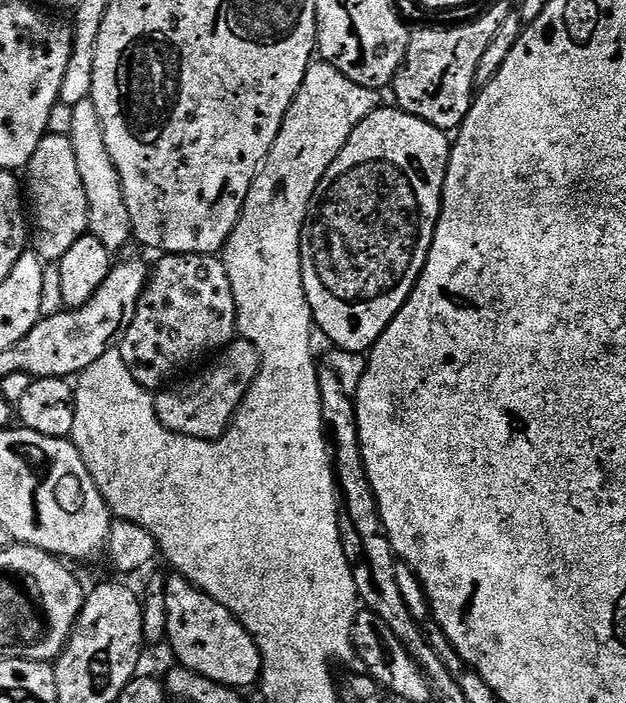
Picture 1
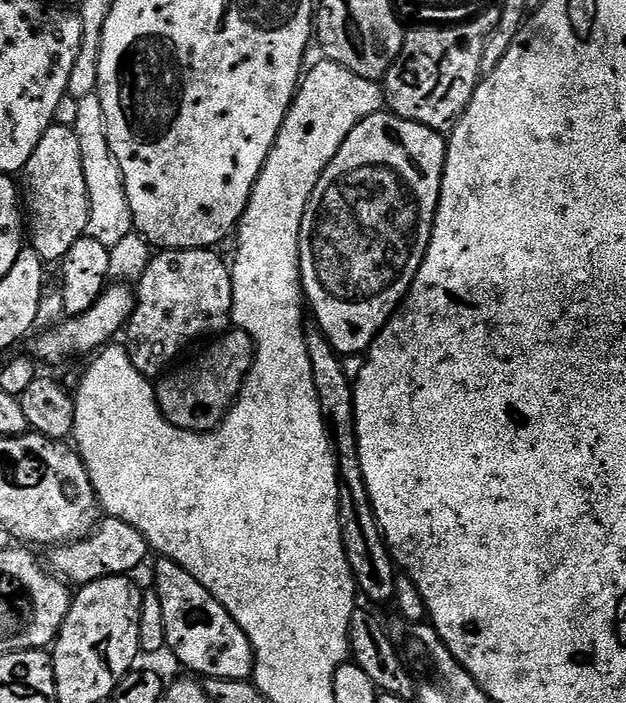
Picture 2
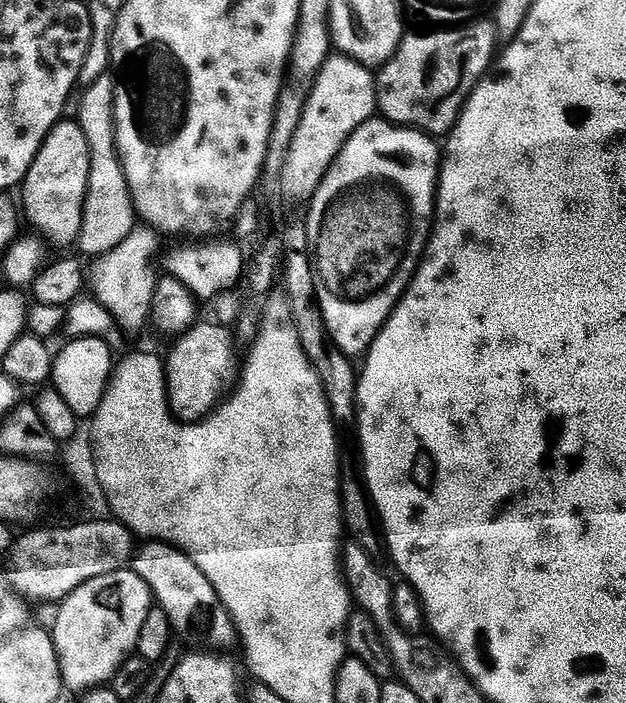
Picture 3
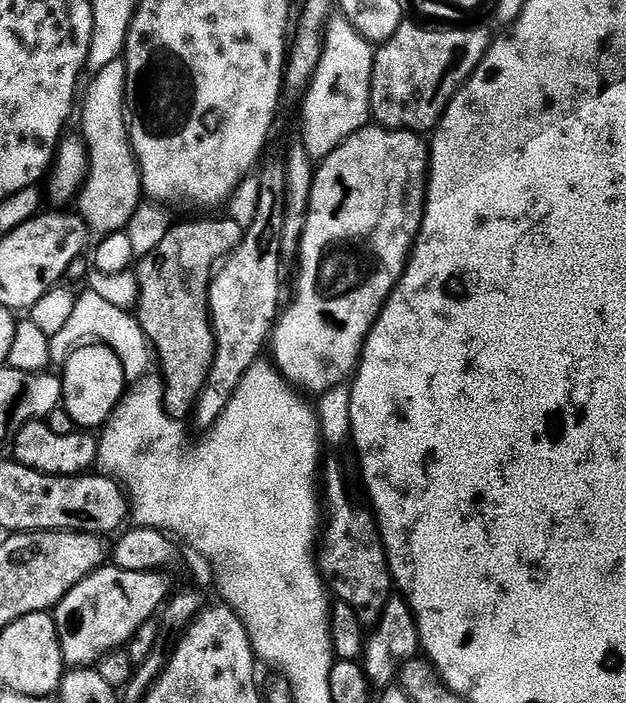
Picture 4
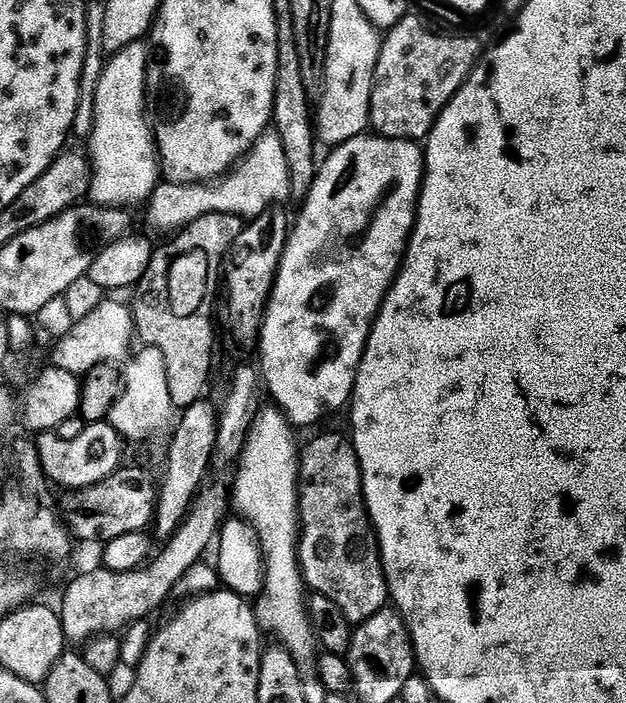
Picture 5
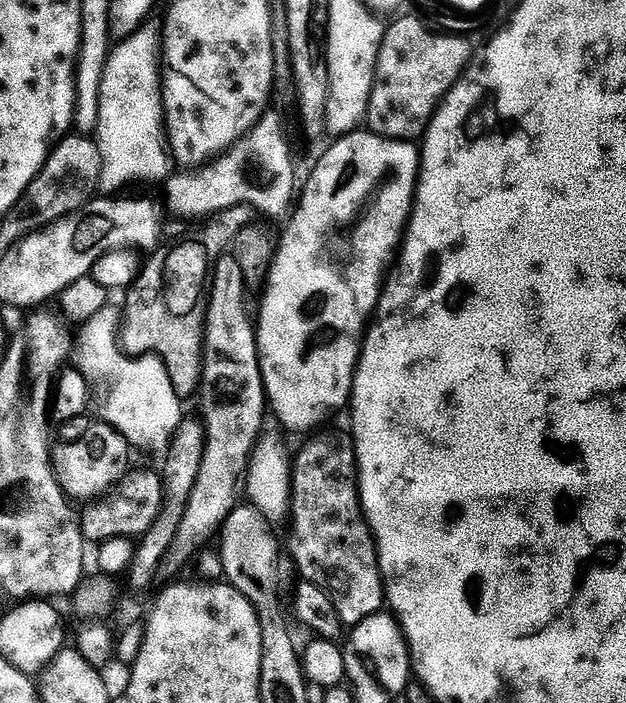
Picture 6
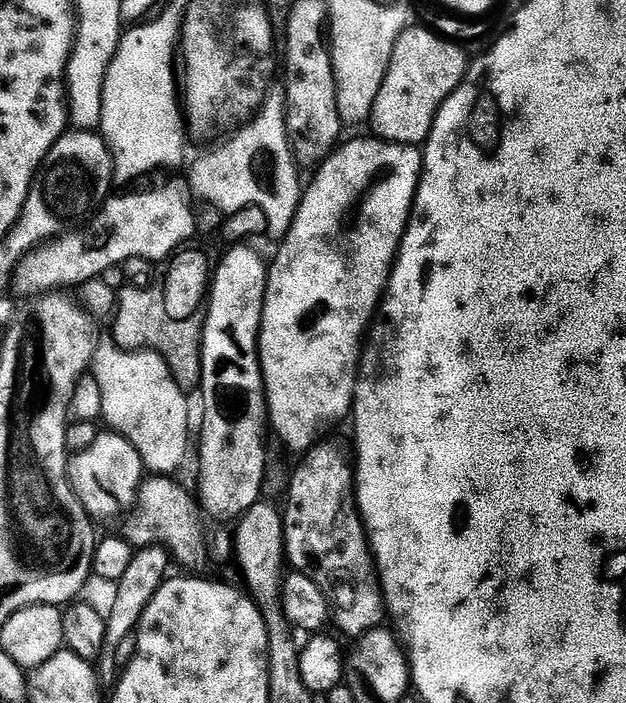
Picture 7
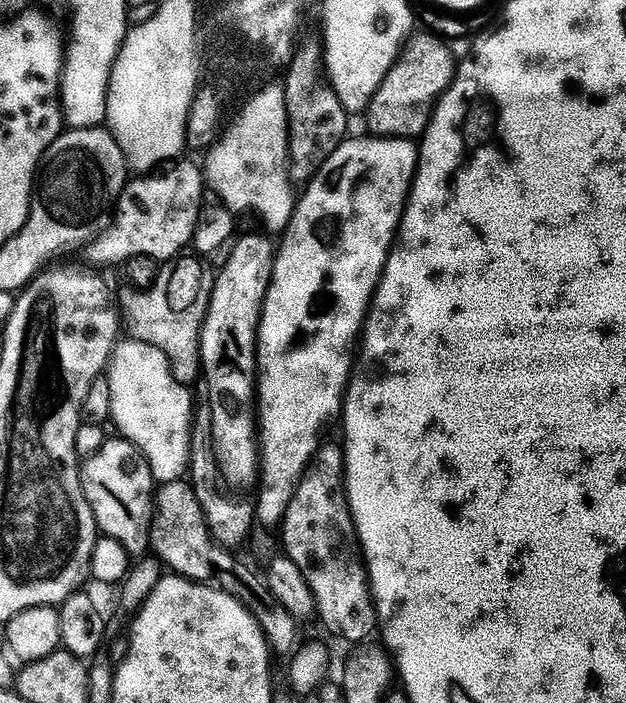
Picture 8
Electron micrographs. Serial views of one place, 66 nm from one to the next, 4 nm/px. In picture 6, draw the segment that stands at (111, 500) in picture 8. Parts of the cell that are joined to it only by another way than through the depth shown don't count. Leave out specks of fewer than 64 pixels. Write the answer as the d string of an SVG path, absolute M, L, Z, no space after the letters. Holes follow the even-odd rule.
M96 422L82 442L60 444L55 449L56 477L64 493L73 501L96 500L99 496L106 495L116 483L120 484L128 476L131 454L133 455L128 440L122 433L116 432L105 422Z

